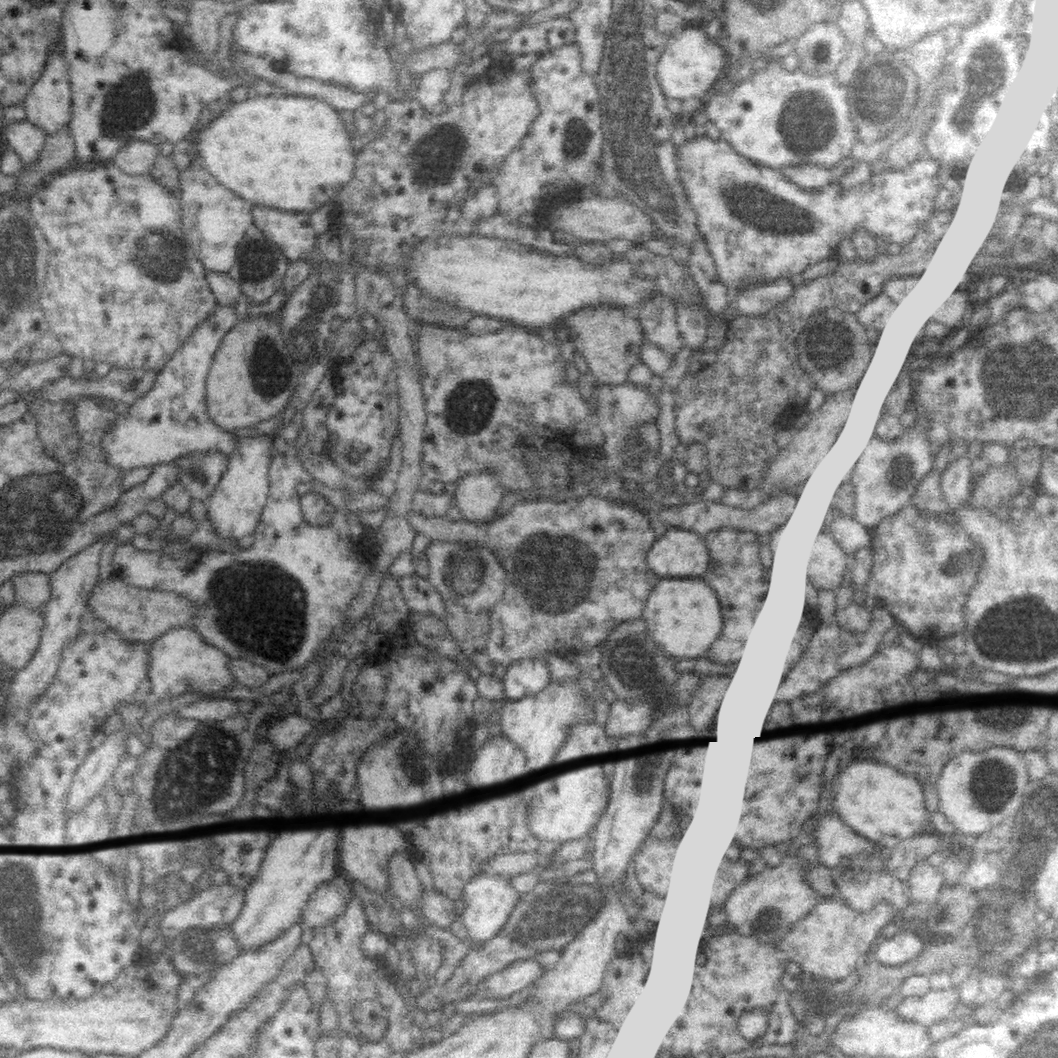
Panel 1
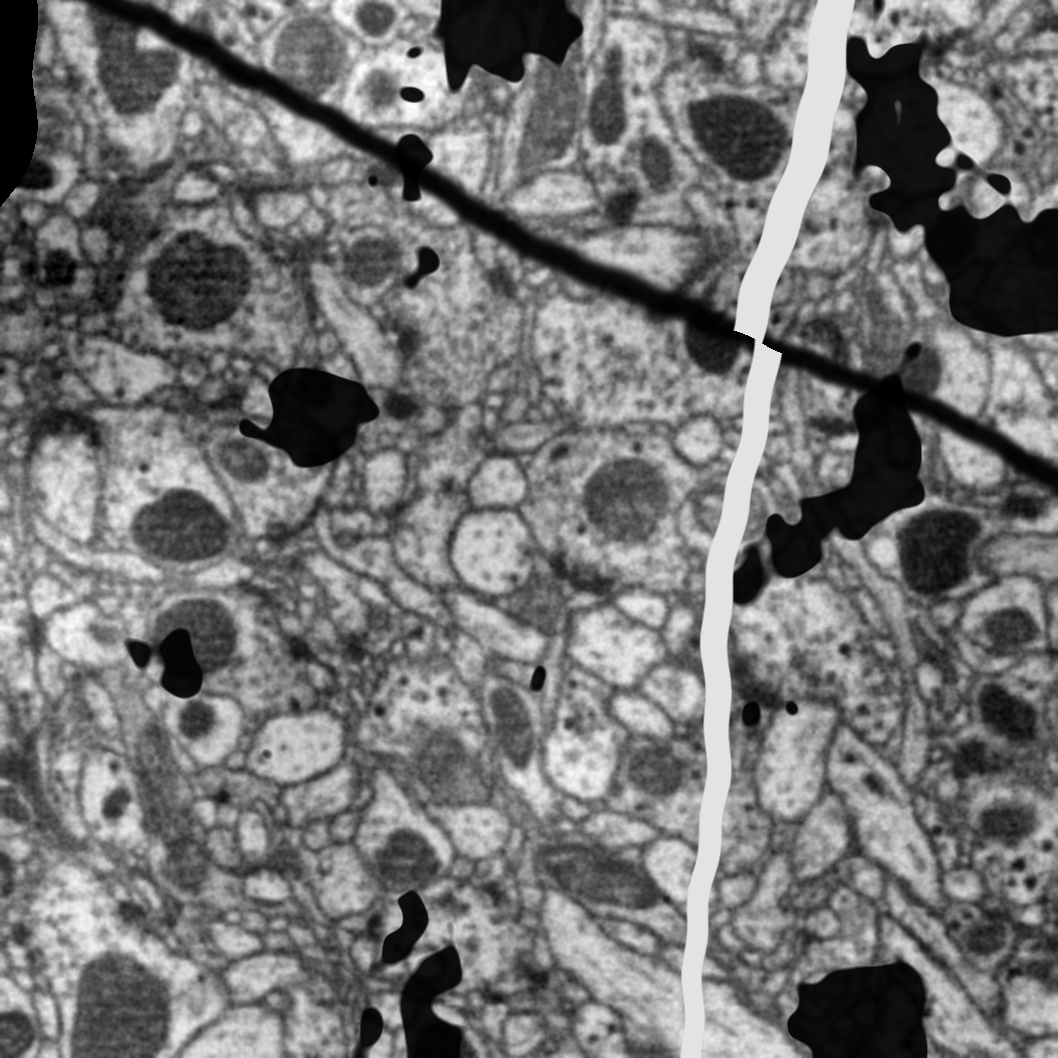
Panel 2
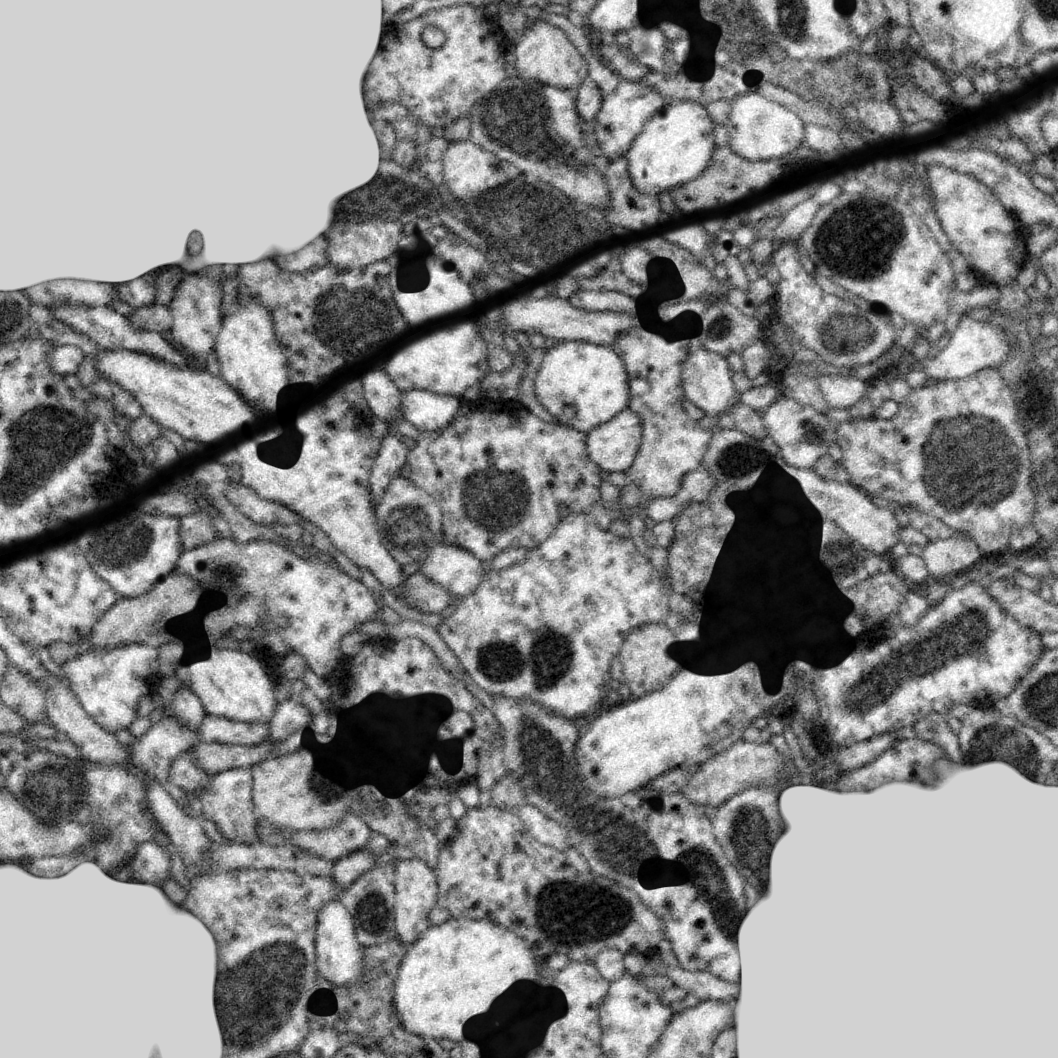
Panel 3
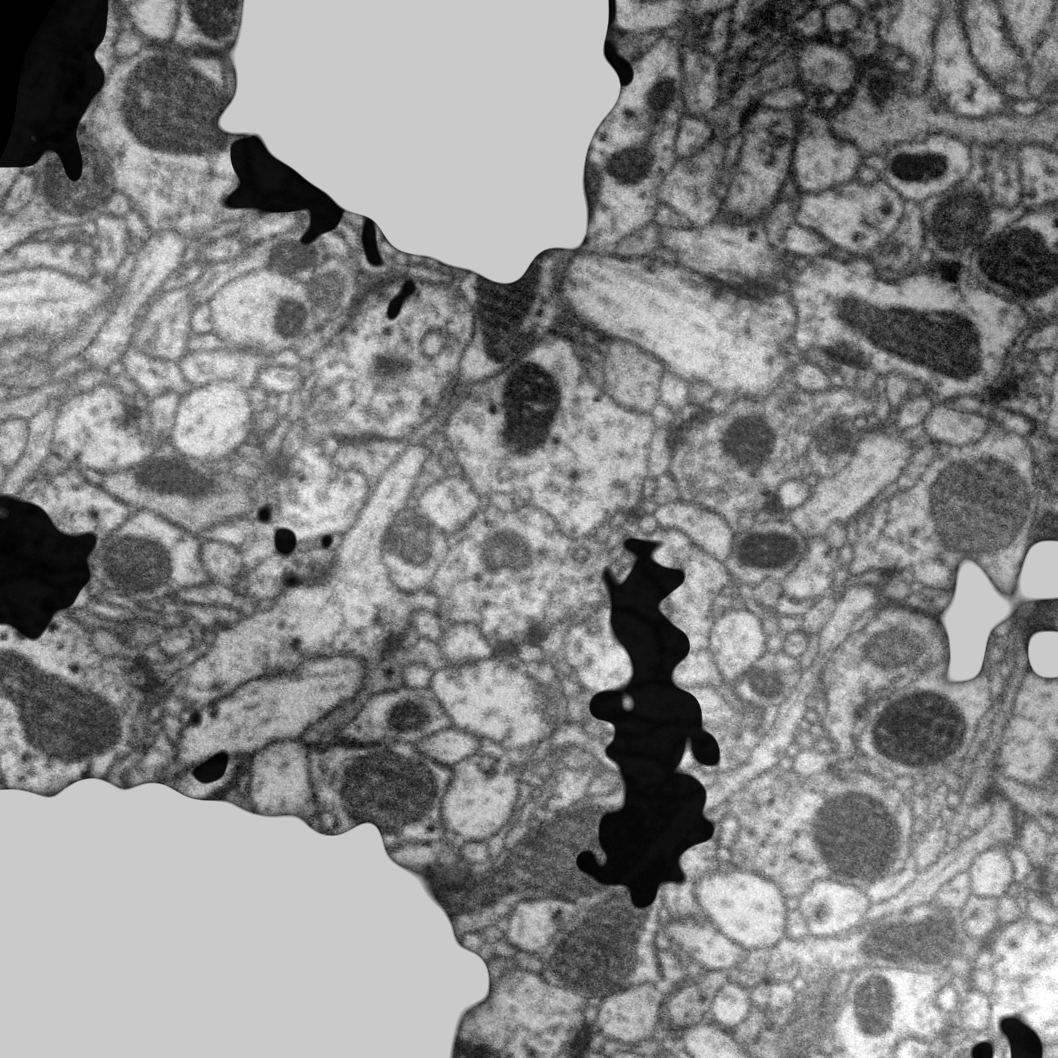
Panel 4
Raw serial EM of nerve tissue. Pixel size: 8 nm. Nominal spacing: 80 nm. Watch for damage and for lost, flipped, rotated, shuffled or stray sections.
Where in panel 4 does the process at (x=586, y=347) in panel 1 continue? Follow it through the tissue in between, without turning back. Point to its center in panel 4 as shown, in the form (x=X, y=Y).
(x=632, y=377)

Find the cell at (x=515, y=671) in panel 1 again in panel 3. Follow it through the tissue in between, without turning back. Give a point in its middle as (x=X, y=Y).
(x=425, y=409)

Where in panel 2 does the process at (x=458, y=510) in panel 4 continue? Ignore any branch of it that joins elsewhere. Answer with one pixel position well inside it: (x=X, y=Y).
(x=698, y=438)

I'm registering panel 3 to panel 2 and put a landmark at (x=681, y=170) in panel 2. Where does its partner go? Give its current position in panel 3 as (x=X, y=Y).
(x=614, y=861)

